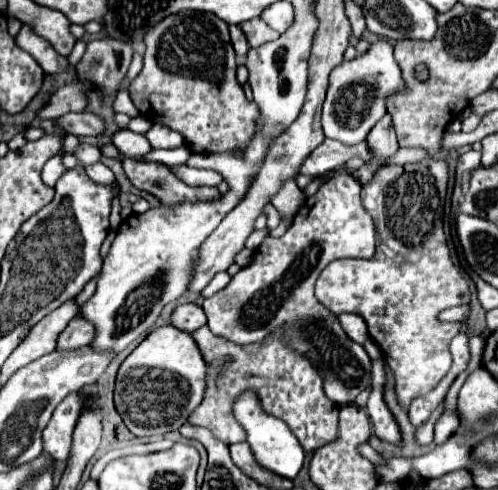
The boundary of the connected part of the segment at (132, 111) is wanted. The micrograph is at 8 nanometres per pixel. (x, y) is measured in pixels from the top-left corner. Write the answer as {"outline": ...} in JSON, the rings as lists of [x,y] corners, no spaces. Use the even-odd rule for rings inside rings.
{"outline":[[[123,89],[123,91],[117,93],[117,97],[115,97],[115,111],[117,113],[127,113],[127,115],[139,115],[139,111],[133,105],[131,95],[129,95],[127,89]]]}

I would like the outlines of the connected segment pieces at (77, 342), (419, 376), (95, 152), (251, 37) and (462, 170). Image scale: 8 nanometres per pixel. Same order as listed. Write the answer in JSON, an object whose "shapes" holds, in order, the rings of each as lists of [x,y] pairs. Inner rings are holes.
{"shapes":[[[[81,315],[71,319],[67,329],[59,335],[57,339],[57,349],[67,351],[67,349],[79,349],[85,345],[91,345],[95,339],[95,325],[91,321],[85,321]]],[[[425,159],[411,165],[381,167],[373,175],[373,179],[361,189],[363,207],[373,217],[377,229],[375,257],[367,259],[363,267],[341,267],[341,259],[333,261],[323,269],[315,285],[315,295],[319,303],[327,307],[331,313],[357,313],[365,319],[369,327],[369,337],[379,345],[387,365],[395,375],[395,391],[405,409],[409,409],[413,397],[431,391],[435,383],[439,383],[447,375],[451,367],[449,343],[461,331],[461,323],[439,321],[439,313],[453,305],[469,303],[471,299],[469,281],[465,281],[465,273],[453,263],[445,241],[443,213],[447,199],[447,183],[449,165],[445,161]]],[[[81,143],[79,149],[77,149],[77,153],[75,153],[75,157],[77,157],[81,163],[89,165],[89,163],[97,163],[97,161],[99,161],[101,151],[99,151],[97,147],[89,145],[89,143]]],[[[263,19],[245,21],[245,23],[241,23],[241,29],[243,29],[251,47],[259,47],[259,45],[263,45],[267,41],[275,41],[279,37],[279,33],[273,31]]],[[[469,151],[469,153],[461,155],[461,159],[457,163],[457,179],[463,181],[463,177],[467,173],[471,173],[473,169],[479,167],[479,161],[481,161],[481,153],[477,153],[477,151]]]]}

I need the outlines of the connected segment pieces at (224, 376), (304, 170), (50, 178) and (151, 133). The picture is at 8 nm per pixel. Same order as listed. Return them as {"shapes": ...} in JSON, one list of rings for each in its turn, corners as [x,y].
{"shapes":[[[[201,327],[199,331],[195,331],[193,339],[197,341],[209,369],[207,369],[205,399],[189,415],[191,425],[211,429],[211,433],[227,445],[245,441],[245,431],[237,425],[231,409],[239,393],[255,389],[261,395],[263,409],[283,419],[297,435],[301,447],[307,453],[331,443],[337,437],[339,407],[327,399],[319,371],[311,365],[311,361],[305,355],[289,347],[285,335],[279,329],[267,335],[265,341],[249,345],[237,345],[227,339],[219,339],[209,331],[209,327]]],[[[325,139],[303,163],[301,167],[301,175],[325,175],[333,169],[337,169],[339,165],[347,163],[349,159],[359,157],[363,161],[371,159],[371,149],[367,147],[367,141],[357,143],[357,145],[343,145],[339,141],[333,139]]],[[[61,155],[53,157],[53,159],[43,167],[43,183],[45,183],[45,185],[49,185],[49,187],[53,187],[53,185],[57,183],[57,179],[59,179],[65,171],[67,171],[67,169],[63,167]]],[[[155,123],[145,133],[145,137],[153,145],[153,149],[175,149],[175,147],[183,145],[183,135],[179,135],[177,131],[171,131],[169,127],[163,127],[159,123]]]]}

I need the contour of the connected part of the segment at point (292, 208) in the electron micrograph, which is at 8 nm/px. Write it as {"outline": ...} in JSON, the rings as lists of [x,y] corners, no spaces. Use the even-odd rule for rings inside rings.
{"outline":[[[287,179],[281,187],[281,193],[275,195],[273,207],[277,209],[281,219],[293,219],[293,215],[299,211],[299,207],[305,203],[303,191],[297,187],[295,179]]]}

